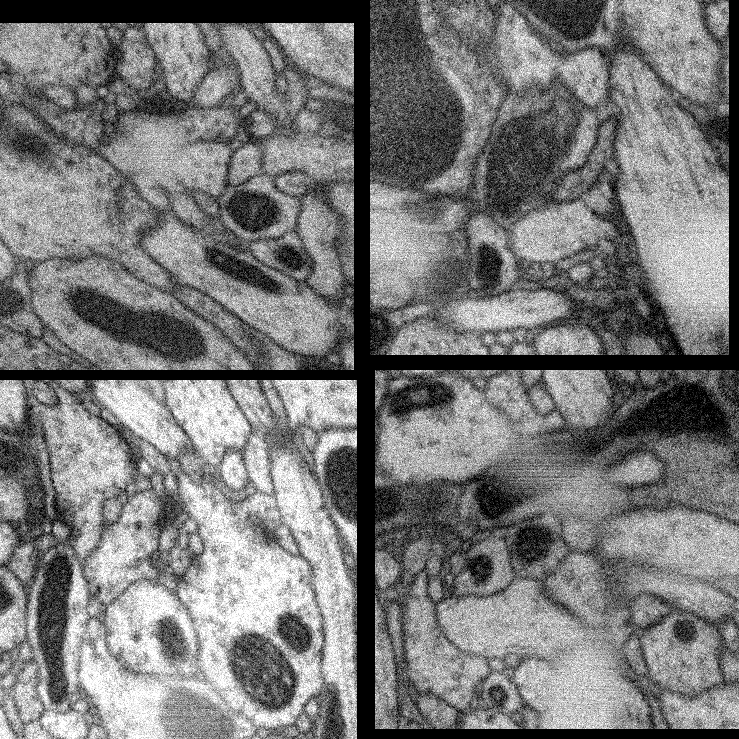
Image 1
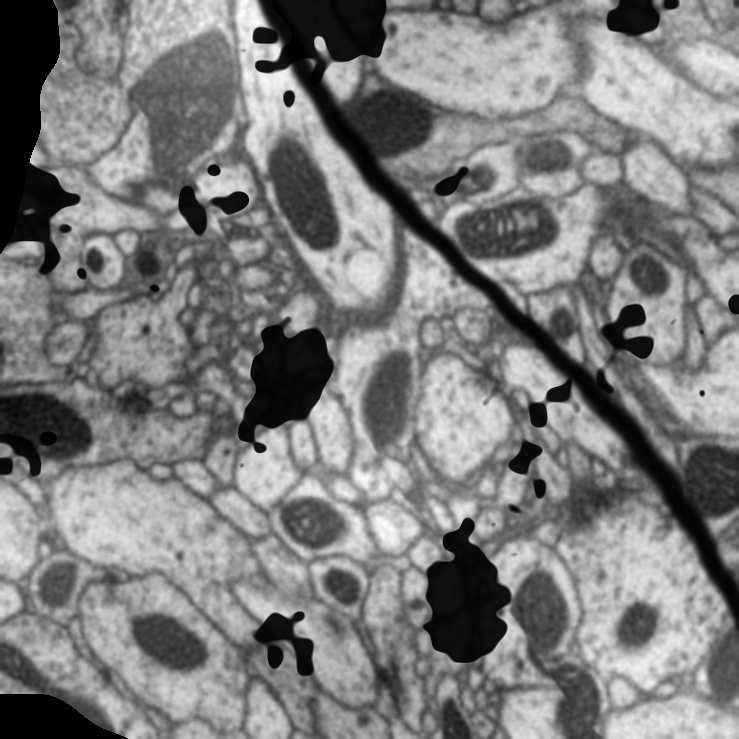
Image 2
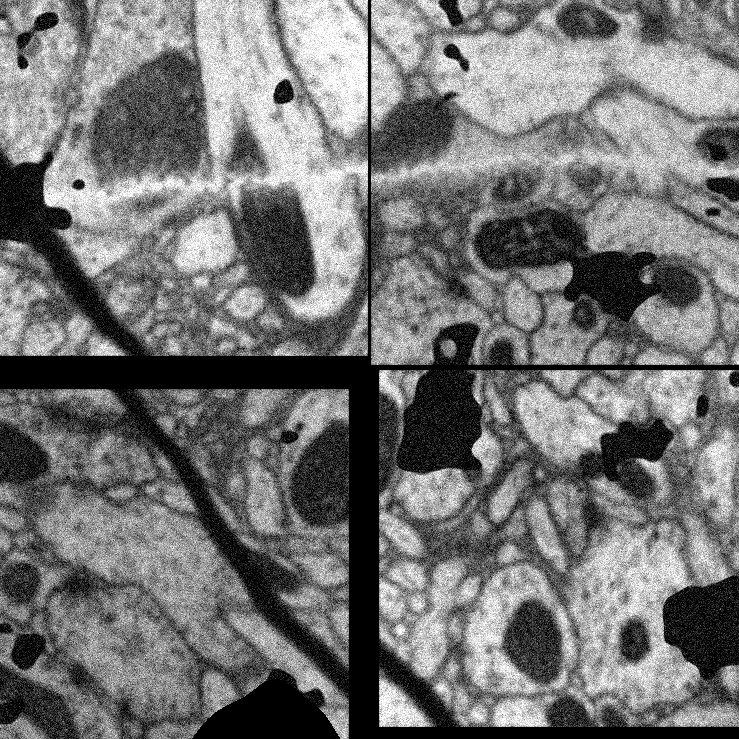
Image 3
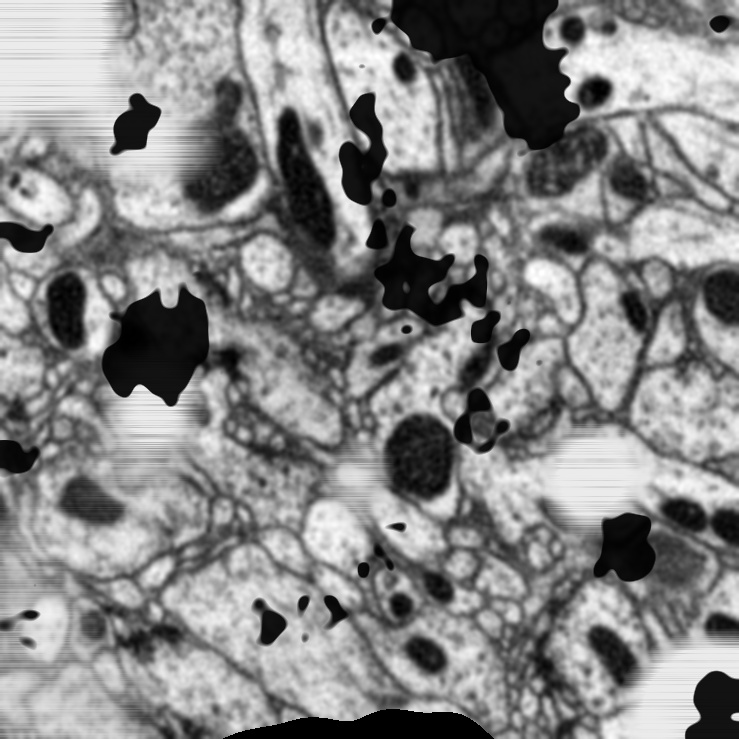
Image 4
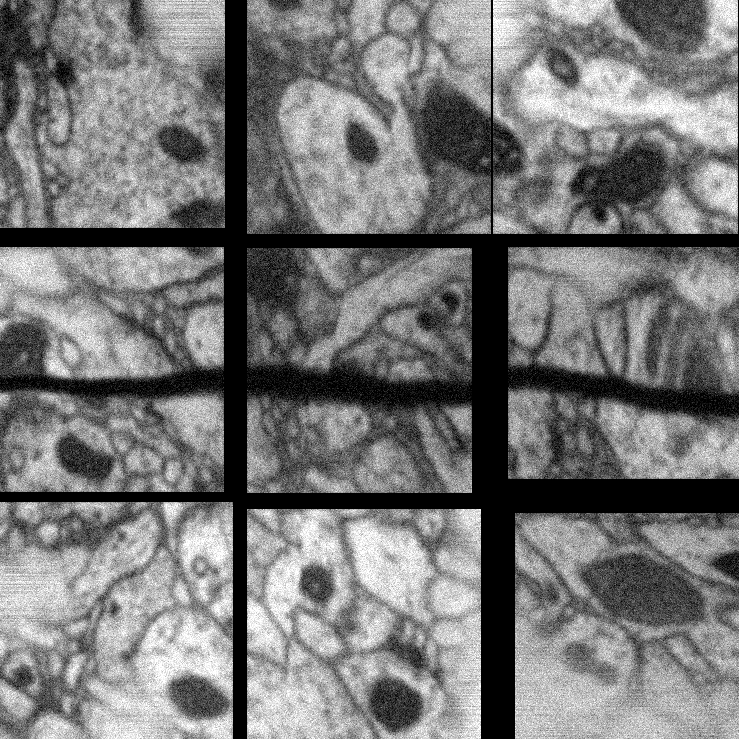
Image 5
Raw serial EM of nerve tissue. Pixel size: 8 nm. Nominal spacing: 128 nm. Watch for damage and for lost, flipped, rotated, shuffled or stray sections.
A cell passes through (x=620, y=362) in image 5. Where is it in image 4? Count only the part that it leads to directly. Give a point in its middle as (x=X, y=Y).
(x=659, y=278)

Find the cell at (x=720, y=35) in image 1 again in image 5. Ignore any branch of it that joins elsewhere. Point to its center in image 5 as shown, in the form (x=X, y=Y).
(x=388, y=62)

